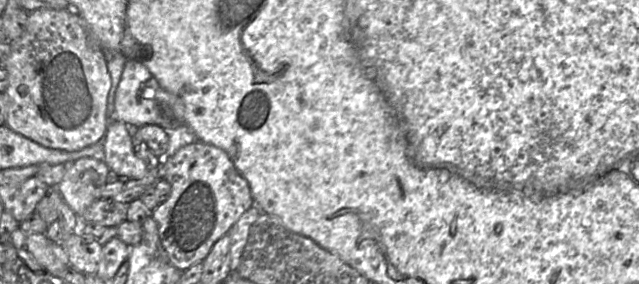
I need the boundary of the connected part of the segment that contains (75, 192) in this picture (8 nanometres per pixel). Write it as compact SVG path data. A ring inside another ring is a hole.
M88 157L64 165L66 171L58 189L80 219L83 212L99 199L102 188L111 178L110 169L104 160Z

